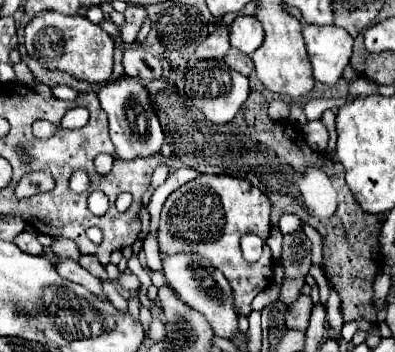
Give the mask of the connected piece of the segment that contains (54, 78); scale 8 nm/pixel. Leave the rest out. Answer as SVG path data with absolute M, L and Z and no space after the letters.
M21 56L21 62L27 64L27 68L31 70L31 74L35 76L35 80L39 80L39 82L43 82L43 84L47 84L47 86L53 86L53 84L67 84L67 86L75 88L77 92L83 92L83 90L97 90L97 88L99 88L99 86L91 86L91 84L81 82L81 80L75 80L75 78L71 78L69 74L63 74L63 72L59 72L59 70L49 70L49 68L37 64L31 56Z

